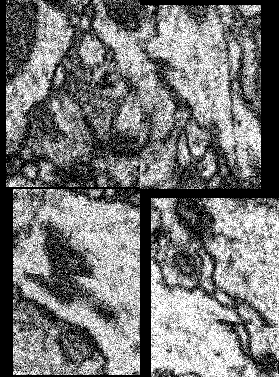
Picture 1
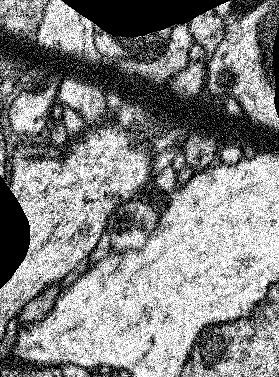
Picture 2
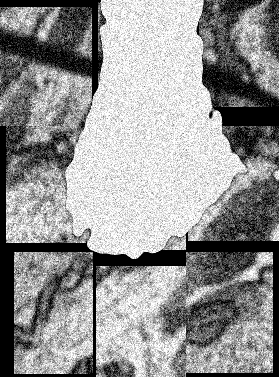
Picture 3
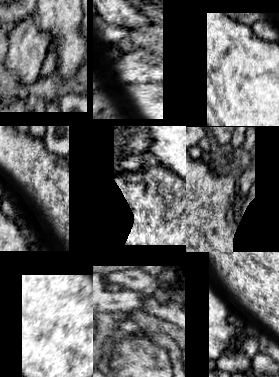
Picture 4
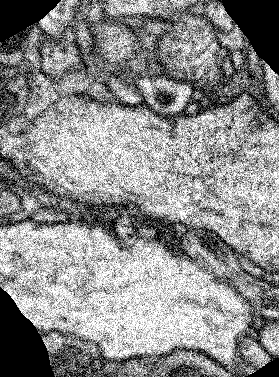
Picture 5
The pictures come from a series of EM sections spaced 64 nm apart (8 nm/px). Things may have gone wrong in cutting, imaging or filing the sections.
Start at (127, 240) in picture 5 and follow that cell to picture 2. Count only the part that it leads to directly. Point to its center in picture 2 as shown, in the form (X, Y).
(201, 144)

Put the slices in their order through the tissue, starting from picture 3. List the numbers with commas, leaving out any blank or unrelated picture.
3, 1, 2, 4, 5

